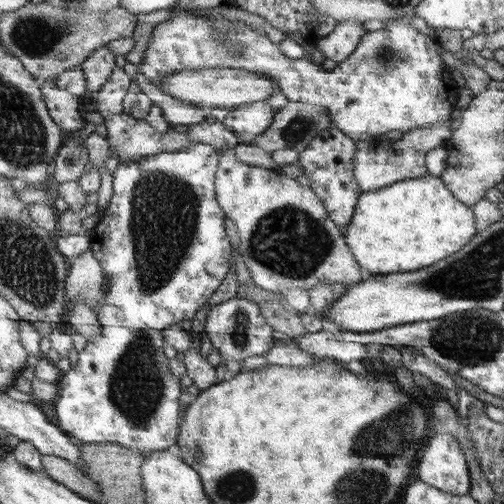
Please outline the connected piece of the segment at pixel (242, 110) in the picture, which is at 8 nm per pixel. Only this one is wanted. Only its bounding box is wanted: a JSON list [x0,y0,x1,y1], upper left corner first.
[223,101,276,135]

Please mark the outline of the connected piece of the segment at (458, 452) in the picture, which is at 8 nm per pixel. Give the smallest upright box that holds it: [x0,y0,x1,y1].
[414,433,472,496]

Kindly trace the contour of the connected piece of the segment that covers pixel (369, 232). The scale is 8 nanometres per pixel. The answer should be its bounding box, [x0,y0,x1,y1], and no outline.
[345,176,480,274]

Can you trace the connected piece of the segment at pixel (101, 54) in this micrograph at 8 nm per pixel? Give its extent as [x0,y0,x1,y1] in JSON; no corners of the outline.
[83,44,117,97]

